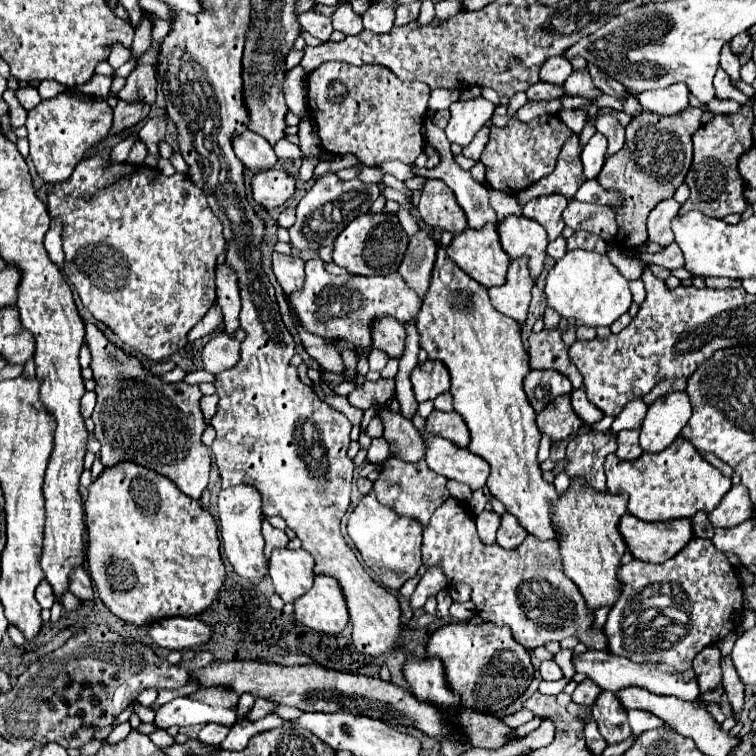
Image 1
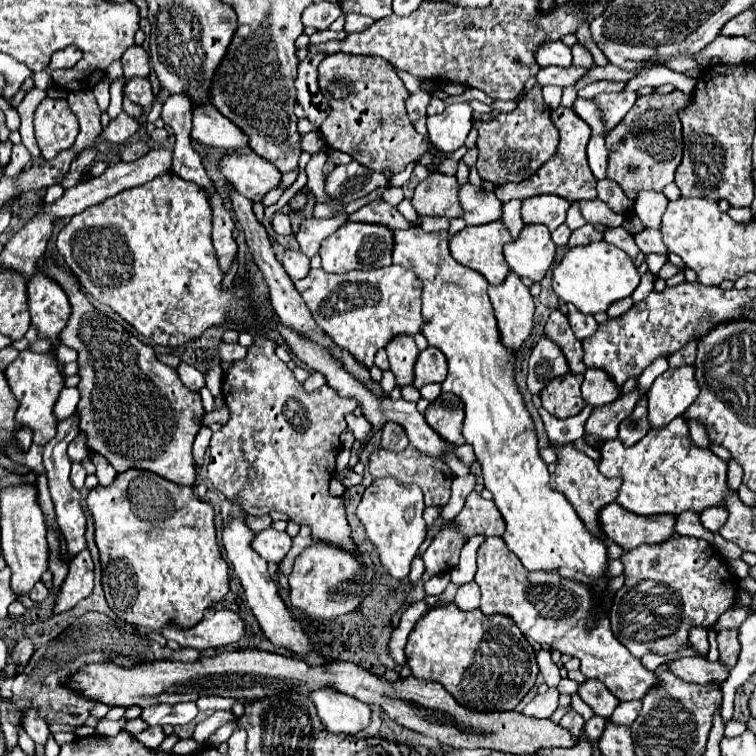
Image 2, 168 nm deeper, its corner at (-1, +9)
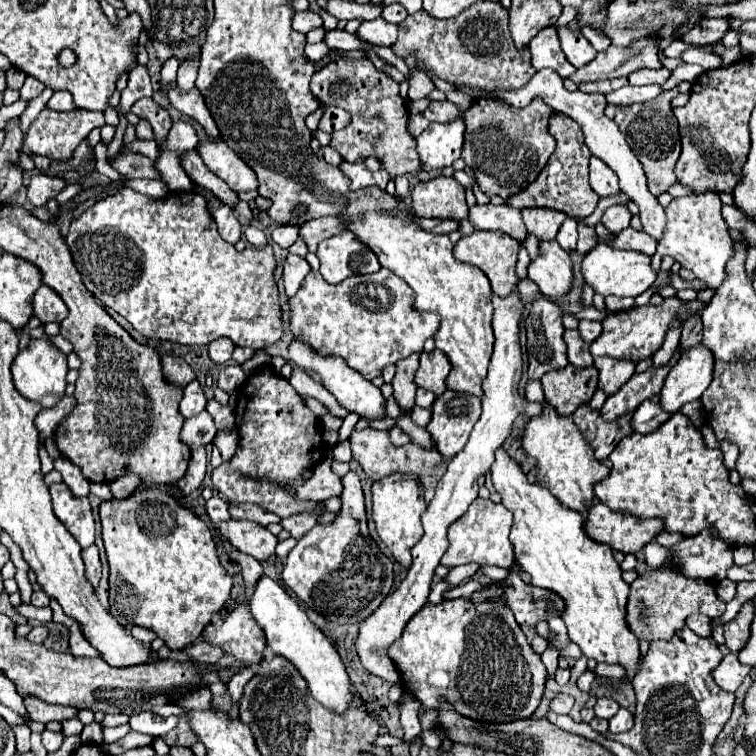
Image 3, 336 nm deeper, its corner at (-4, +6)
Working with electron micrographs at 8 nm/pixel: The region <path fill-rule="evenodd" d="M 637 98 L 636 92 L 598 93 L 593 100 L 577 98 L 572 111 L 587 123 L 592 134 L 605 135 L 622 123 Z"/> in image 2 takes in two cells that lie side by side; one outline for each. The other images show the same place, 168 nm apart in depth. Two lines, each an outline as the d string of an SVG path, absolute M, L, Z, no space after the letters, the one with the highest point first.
M625 91L621 93L598 93L593 98L592 101L595 102L603 117L604 134L609 133L616 126L619 126L619 123L622 123L623 117L633 107L637 98L636 92Z
M577 98L574 101L572 111L575 111L575 114L579 115L579 118L583 119L584 123L587 123L592 134L605 135L603 117L595 102L592 100Z

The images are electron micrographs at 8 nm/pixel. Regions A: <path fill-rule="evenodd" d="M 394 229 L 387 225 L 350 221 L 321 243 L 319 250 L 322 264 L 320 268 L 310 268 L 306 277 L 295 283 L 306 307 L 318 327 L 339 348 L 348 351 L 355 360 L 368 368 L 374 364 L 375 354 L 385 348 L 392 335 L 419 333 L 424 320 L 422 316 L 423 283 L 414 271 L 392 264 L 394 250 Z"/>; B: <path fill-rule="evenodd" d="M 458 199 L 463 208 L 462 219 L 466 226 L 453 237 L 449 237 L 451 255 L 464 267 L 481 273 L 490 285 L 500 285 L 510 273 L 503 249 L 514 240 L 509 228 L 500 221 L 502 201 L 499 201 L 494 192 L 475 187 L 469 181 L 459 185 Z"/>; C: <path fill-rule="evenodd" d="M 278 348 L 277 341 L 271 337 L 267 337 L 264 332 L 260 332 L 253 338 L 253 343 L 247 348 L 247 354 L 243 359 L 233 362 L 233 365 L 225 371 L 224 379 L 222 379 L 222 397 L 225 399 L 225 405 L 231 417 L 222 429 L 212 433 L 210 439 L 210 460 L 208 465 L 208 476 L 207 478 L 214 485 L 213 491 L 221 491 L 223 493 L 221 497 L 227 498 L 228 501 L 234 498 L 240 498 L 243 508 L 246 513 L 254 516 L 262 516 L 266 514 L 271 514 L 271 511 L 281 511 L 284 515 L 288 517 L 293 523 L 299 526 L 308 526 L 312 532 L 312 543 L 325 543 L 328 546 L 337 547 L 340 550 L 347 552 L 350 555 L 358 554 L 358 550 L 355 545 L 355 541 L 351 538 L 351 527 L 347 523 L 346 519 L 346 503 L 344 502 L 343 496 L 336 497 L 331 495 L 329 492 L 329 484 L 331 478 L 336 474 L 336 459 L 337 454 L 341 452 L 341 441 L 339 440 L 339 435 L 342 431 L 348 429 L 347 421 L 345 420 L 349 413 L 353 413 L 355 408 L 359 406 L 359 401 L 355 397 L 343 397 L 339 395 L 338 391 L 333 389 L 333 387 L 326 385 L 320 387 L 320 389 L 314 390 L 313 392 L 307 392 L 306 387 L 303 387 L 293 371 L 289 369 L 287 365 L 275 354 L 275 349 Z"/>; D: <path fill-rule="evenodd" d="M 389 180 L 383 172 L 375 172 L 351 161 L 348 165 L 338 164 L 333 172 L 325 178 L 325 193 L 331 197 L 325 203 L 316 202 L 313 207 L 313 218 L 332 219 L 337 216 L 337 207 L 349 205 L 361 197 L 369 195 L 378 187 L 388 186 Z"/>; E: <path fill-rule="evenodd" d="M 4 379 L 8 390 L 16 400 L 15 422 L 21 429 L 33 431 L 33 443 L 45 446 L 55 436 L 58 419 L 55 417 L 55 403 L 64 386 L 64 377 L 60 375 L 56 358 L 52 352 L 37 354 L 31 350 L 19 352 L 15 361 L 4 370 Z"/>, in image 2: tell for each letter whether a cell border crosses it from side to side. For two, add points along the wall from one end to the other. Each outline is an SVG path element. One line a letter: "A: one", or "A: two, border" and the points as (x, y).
A: two, border (392, 264), (366, 270), (353, 269), (346, 272), (328, 272), (320, 268)
B: two, border (499, 220), (482, 224), (466, 226)
C: one
D: one
E: one

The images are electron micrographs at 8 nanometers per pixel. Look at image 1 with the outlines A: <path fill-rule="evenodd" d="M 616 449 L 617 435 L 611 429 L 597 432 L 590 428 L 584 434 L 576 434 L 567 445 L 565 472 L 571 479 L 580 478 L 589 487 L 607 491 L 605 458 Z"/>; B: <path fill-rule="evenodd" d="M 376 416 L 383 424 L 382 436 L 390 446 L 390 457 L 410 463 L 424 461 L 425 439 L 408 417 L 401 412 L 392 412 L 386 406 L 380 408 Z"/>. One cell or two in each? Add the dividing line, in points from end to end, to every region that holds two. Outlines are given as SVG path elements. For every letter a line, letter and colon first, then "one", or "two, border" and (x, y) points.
A: one
B: one

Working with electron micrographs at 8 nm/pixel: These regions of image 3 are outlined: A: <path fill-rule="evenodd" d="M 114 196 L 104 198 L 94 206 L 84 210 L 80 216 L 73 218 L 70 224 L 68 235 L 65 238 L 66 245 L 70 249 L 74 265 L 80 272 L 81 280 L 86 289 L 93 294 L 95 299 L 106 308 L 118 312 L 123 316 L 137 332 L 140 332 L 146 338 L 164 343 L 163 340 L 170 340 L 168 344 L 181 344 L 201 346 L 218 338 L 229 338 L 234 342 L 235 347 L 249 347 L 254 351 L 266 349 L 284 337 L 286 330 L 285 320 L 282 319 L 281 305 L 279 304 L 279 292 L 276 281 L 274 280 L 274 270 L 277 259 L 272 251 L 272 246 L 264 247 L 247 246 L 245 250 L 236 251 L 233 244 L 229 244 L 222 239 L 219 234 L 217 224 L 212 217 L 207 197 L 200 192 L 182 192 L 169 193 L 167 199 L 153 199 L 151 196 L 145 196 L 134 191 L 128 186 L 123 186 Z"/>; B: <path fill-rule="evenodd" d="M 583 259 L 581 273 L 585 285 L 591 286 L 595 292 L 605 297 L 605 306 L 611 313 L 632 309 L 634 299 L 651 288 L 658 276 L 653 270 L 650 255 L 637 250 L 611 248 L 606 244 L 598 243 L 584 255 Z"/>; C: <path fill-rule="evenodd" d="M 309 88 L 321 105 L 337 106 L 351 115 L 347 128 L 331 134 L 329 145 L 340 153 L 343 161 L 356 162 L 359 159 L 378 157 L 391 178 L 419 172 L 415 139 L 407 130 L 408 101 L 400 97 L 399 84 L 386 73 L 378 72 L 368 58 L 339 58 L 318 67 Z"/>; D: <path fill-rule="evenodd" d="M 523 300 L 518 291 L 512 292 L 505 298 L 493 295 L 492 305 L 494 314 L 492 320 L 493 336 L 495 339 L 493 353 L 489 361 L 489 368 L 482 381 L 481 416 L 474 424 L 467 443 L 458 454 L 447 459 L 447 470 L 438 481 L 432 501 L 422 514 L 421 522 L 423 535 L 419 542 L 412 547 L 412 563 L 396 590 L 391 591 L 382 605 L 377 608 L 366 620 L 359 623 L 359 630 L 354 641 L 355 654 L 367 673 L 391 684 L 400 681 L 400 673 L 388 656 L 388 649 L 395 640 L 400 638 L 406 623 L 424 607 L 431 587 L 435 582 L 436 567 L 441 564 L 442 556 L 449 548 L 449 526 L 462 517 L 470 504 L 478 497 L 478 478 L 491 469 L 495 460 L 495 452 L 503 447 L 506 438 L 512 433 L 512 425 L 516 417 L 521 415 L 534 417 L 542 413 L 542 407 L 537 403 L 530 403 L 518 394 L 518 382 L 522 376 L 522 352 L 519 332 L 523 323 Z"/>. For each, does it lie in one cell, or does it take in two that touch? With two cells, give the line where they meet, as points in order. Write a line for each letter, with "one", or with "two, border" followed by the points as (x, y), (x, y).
A: one
B: two, border (605, 297), (607, 295), (616, 295), (619, 297), (630, 296), (633, 299)
C: one
D: one

